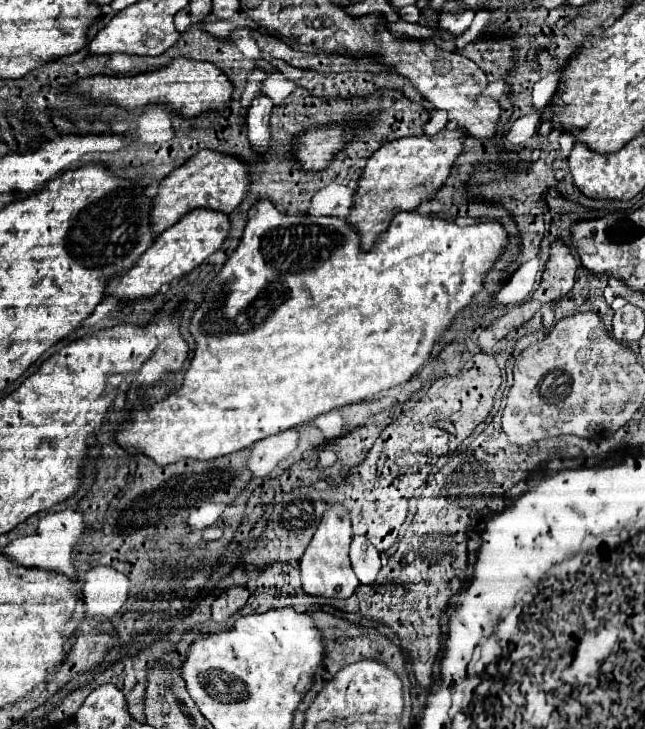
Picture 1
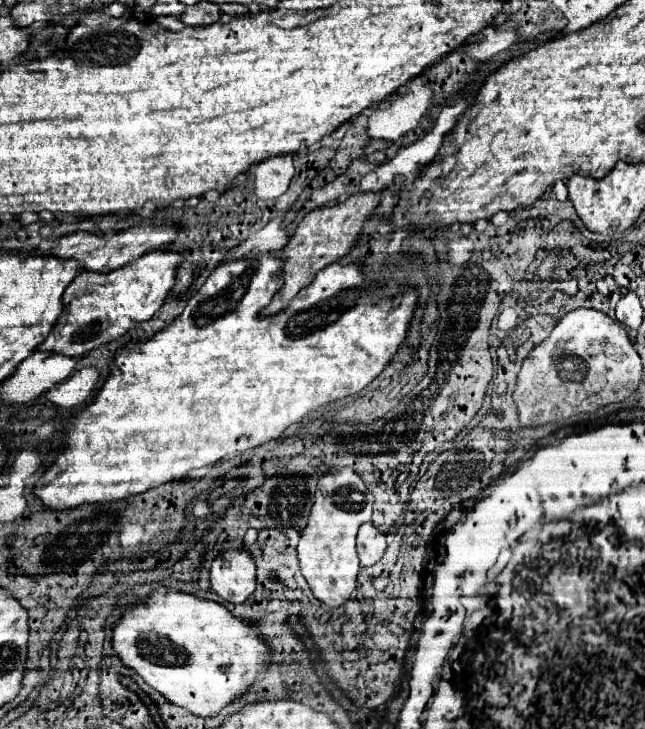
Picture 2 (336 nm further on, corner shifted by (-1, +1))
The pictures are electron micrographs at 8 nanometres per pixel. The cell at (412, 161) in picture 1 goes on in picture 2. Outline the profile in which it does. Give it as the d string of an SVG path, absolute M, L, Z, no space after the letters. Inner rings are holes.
M357 193L343 203L323 205L307 213L305 219L299 223L299 227L295 229L295 233L291 235L289 243L279 251L279 257L283 257L283 287L279 289L277 297L289 303L303 287L311 285L317 271L345 257L355 245L363 223L371 217L377 205L379 205L379 193Z

